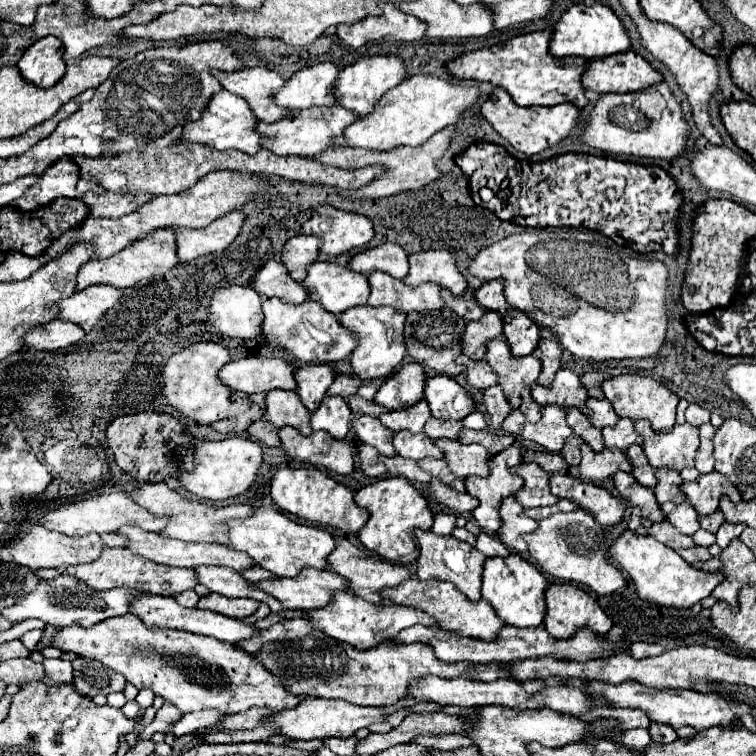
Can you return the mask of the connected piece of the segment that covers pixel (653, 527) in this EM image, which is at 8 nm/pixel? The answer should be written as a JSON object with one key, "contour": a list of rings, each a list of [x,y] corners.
{"contour":[[[644,521],[644,525],[648,527],[648,535],[652,535],[652,537],[658,539],[660,543],[672,547],[674,551],[678,551],[678,549],[682,549],[682,547],[694,547],[692,537],[682,535],[682,533],[676,531],[668,521],[662,521],[662,523],[650,523],[650,521]]]}

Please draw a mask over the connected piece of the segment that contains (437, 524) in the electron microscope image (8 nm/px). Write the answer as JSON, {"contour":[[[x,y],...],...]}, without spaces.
{"contour":[[[438,513],[438,515],[434,517],[434,527],[432,527],[432,531],[434,531],[436,535],[452,535],[454,527],[456,527],[456,515]]]}

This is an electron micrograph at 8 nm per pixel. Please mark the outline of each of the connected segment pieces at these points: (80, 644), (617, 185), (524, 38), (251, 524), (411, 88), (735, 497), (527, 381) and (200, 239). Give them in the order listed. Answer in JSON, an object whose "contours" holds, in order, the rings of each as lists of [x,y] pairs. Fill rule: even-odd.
{"contours":[[[[132,613],[110,617],[88,629],[60,627],[58,633],[52,635],[50,645],[62,653],[70,651],[78,657],[100,661],[108,669],[124,675],[136,689],[150,689],[166,703],[176,705],[182,713],[202,709],[238,713],[250,707],[282,711],[300,701],[300,697],[286,691],[282,677],[272,675],[250,653],[224,641],[216,641],[214,637],[192,635],[178,629],[146,627],[144,621]]],[[[474,141],[464,153],[456,155],[456,165],[468,177],[472,199],[480,207],[496,213],[496,217],[502,221],[512,221],[522,227],[588,227],[592,231],[602,231],[618,245],[630,247],[638,253],[666,251],[668,255],[678,255],[676,215],[682,195],[676,181],[656,165],[636,165],[630,161],[616,161],[612,157],[596,157],[586,153],[566,153],[538,163],[536,173],[536,165],[526,161],[520,165],[520,161],[508,157],[506,151],[498,151],[498,145],[484,141]],[[482,187],[488,187],[494,193],[488,203],[482,203],[478,197]]],[[[550,29],[526,33],[512,37],[508,41],[502,41],[490,49],[478,49],[470,53],[462,53],[460,57],[452,59],[446,65],[448,75],[456,79],[474,79],[474,81],[488,81],[508,91],[512,101],[520,107],[532,107],[532,105],[560,105],[560,103],[572,103],[578,109],[588,105],[588,99],[584,95],[584,87],[580,83],[580,75],[584,73],[586,59],[580,57],[564,57],[556,59],[546,53],[550,43]]],[[[254,507],[252,517],[228,521],[230,549],[246,553],[256,565],[276,577],[296,577],[304,567],[326,569],[326,557],[334,549],[334,537],[314,525],[302,525],[276,511],[274,507]]],[[[412,75],[404,79],[398,87],[388,91],[370,115],[356,119],[342,137],[332,139],[334,145],[342,147],[364,147],[372,151],[388,151],[400,145],[422,145],[428,137],[440,129],[456,123],[464,109],[472,107],[478,99],[476,87],[450,85],[446,79],[434,75]]],[[[708,473],[700,475],[694,481],[682,483],[680,491],[686,495],[686,501],[692,503],[692,507],[700,515],[710,515],[718,509],[718,501],[722,495],[728,495],[734,503],[740,503],[740,493],[734,489],[734,485],[722,475],[722,473]]],[[[492,339],[488,341],[486,361],[492,369],[496,369],[500,377],[498,385],[502,387],[504,397],[512,405],[512,409],[518,409],[526,417],[526,421],[536,423],[542,413],[540,405],[530,397],[530,385],[538,379],[540,359],[536,355],[512,357],[504,339]]],[[[230,211],[202,229],[176,229],[176,255],[190,261],[206,253],[224,251],[240,233],[244,223],[242,211]]]]}

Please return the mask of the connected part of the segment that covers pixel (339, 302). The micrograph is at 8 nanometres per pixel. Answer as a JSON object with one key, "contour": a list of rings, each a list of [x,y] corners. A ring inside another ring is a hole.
{"contour":[[[316,261],[308,267],[302,285],[308,299],[320,301],[328,313],[340,315],[350,307],[366,305],[370,287],[368,277],[330,261]]]}

